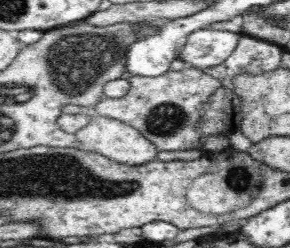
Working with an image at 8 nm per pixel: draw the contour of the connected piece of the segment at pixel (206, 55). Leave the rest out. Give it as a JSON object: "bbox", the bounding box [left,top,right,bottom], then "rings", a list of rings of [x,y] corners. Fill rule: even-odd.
{"bbox":[180,27,241,73],"rings":[[[210,27],[195,30],[183,40],[180,60],[206,73],[216,65],[225,64],[240,43],[241,35]]]}

